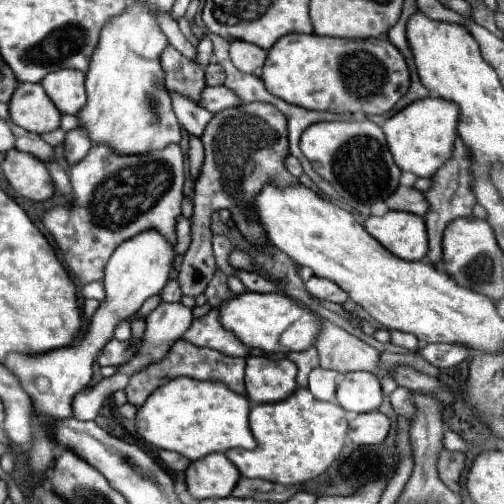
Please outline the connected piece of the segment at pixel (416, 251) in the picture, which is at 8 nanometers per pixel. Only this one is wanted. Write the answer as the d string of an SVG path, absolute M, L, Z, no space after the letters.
M388 211L380 217L370 217L364 223L366 231L376 237L388 251L406 261L422 261L428 251L424 219L418 215Z

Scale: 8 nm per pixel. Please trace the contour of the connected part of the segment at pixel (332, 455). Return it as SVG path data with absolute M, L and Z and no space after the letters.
M296 389L294 395L284 401L252 407L250 431L258 443L254 451L226 451L226 457L238 467L242 477L296 485L322 475L332 465L342 451L348 421L346 411L338 403L318 401L308 389Z

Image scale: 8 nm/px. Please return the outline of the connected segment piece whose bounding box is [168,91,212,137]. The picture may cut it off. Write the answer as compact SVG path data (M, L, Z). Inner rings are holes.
M168 91L170 99L172 99L172 105L174 105L174 113L178 117L178 121L182 123L182 127L190 133L190 135L196 135L200 137L204 127L208 125L208 121L212 119L212 113L210 111L204 111L202 107L198 107L194 101L190 101L188 97L180 95L180 93L174 93L174 91Z

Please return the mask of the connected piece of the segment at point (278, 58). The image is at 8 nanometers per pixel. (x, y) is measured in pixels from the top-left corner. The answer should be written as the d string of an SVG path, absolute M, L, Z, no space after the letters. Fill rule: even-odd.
M290 33L280 37L276 45L268 51L262 79L270 93L274 93L276 97L292 105L312 109L312 111L330 111L332 105L332 113L362 111L366 115L388 113L410 87L410 73L406 61L400 55L400 51L392 47L392 43L388 43L386 39L352 41L352 39L336 39L336 37L318 37L314 33L312 35Z

